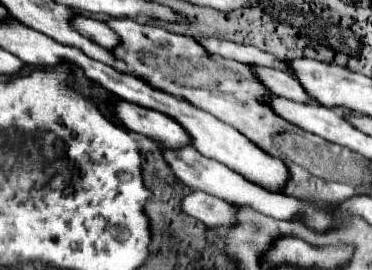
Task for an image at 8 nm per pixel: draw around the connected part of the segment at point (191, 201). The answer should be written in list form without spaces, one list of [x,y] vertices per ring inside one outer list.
[[[193,190],[181,200],[181,210],[207,226],[219,224],[235,224],[235,208],[231,208],[225,200],[211,196],[207,192]]]

